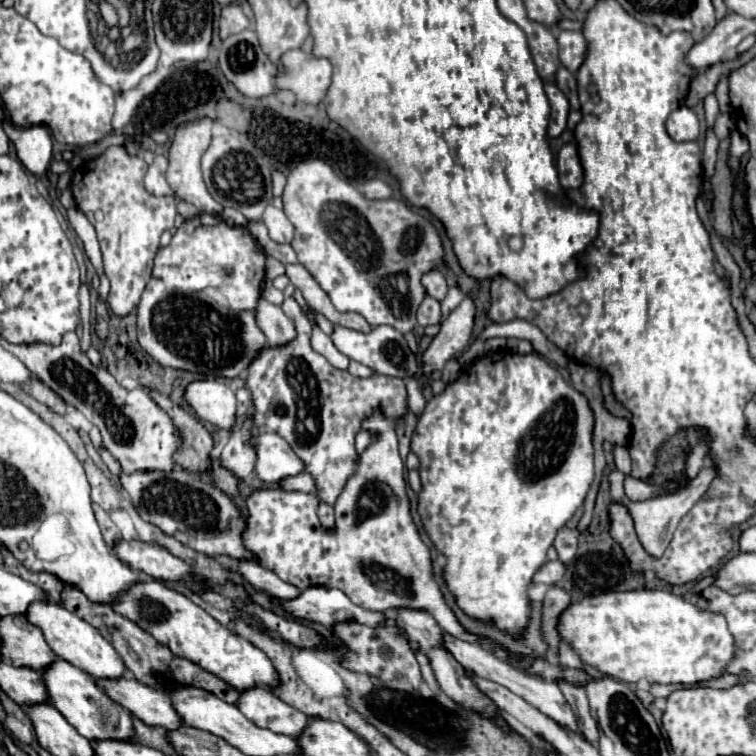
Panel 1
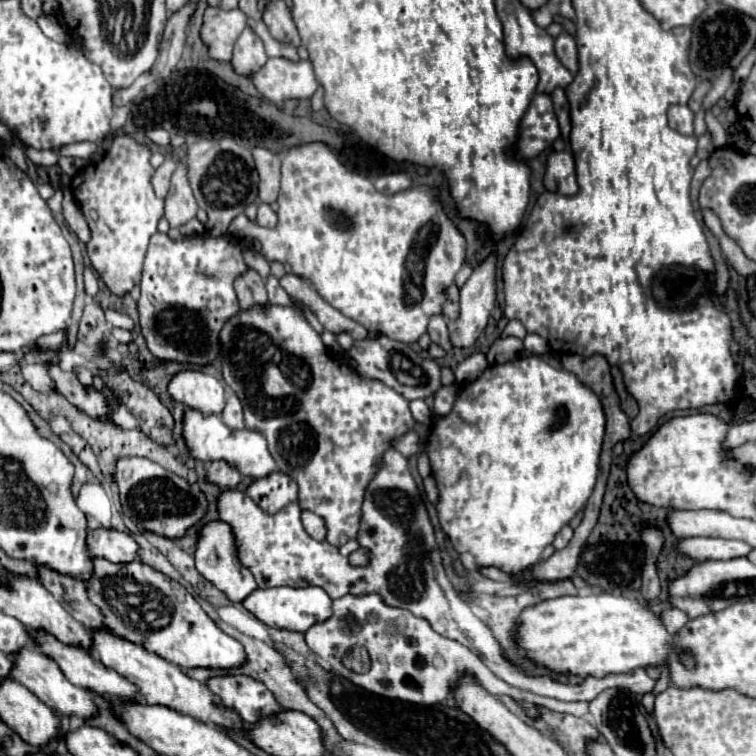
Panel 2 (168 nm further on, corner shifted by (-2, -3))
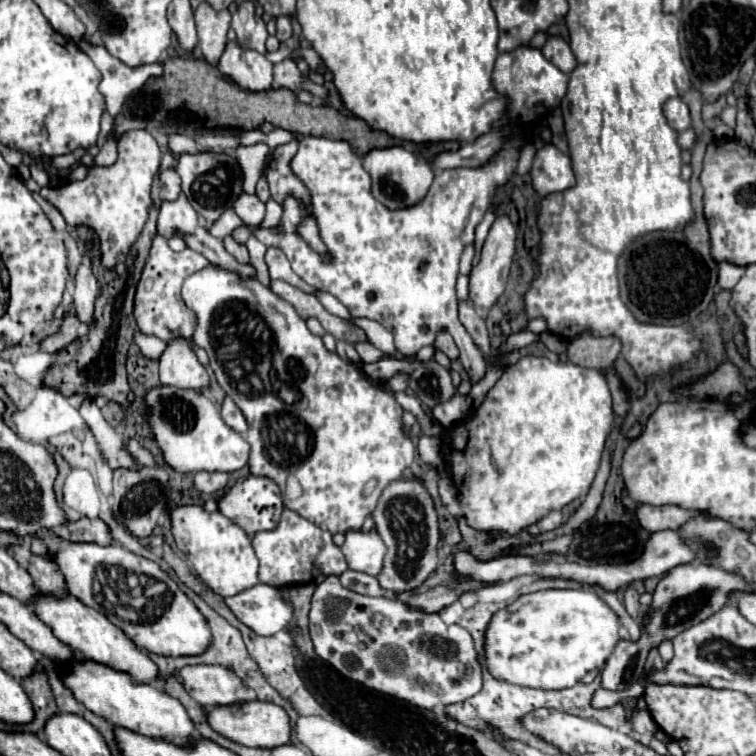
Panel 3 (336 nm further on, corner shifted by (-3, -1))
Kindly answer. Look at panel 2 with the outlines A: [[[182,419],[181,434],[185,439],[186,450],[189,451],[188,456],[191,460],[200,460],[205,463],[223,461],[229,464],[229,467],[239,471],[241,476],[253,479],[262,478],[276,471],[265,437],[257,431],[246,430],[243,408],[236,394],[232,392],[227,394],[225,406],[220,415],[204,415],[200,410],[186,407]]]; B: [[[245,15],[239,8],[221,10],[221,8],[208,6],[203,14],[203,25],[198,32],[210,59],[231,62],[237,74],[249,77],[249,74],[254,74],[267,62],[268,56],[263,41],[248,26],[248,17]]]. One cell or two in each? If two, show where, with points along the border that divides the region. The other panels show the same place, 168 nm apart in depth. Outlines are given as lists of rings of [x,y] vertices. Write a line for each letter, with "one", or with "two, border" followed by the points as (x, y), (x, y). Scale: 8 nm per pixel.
A: two, border (220, 415), (219, 417), (230, 427), (245, 429)
B: two, border (247, 24), (233, 44), (230, 61)

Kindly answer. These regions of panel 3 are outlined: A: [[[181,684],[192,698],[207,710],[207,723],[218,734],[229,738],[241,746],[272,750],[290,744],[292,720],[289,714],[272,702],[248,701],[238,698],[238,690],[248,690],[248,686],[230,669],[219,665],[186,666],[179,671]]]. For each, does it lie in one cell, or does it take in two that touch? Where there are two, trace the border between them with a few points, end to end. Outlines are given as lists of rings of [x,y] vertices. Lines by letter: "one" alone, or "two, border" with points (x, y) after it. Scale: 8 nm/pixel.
A: two, border (246, 702), (217, 705), (206, 709)

